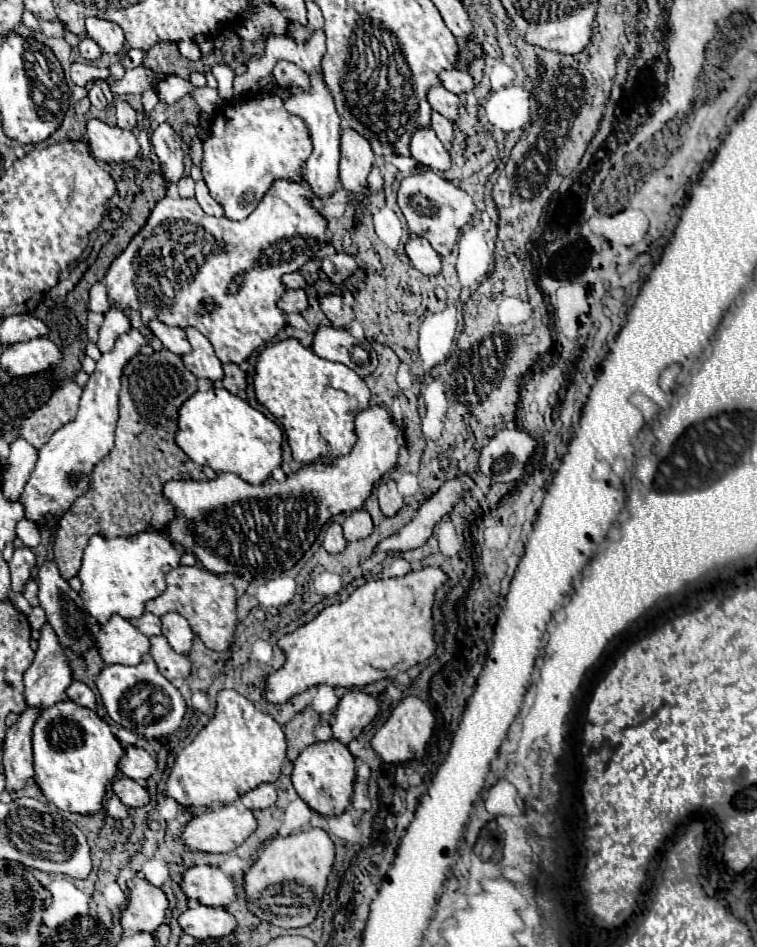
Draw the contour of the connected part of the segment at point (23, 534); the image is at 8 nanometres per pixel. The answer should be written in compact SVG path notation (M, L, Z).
M26 518L16 524L16 534L20 536L20 540L28 548L34 548L34 546L40 544L40 528L38 528L38 524L34 524L34 522L26 520Z

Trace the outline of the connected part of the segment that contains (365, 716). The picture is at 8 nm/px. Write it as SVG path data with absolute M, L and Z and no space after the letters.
M350 690L346 692L338 708L334 712L334 722L332 722L332 738L350 744L354 738L362 734L362 730L372 722L372 718L378 712L378 698L364 694L360 690Z

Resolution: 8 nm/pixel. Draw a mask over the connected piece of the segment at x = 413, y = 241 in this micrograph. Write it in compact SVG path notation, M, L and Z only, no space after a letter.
M410 236L406 242L406 254L416 270L422 274L438 274L440 272L440 256L438 252L430 246L430 242L422 236Z

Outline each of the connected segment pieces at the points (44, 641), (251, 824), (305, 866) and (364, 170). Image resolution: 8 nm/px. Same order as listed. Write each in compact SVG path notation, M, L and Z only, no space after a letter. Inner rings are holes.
M44 624L44 628L40 630L38 642L40 642L40 646L36 650L36 658L24 674L24 684L26 684L24 694L26 694L28 706L48 708L48 706L52 706L52 704L56 704L64 698L64 690L72 682L72 666L70 666L70 660L66 656L66 648L58 640L58 636L56 636L56 632L52 630L50 624Z
M228 804L228 806L216 806L208 812L200 812L198 816L194 816L182 830L182 842L192 852L230 852L238 848L254 830L256 820L252 810L240 810Z
M320 828L268 840L252 868L244 874L244 890L250 912L254 912L260 920L280 928L308 926L320 908L332 862L334 844L330 836Z
M352 128L342 130L340 150L340 180L344 188L356 196L364 192L366 176L370 174L376 156L372 152L370 142Z

